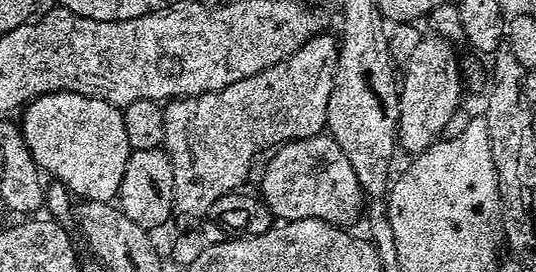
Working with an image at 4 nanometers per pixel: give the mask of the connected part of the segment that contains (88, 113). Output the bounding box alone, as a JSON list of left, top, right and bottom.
[21,90,132,202]

